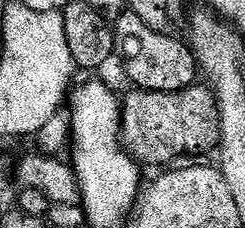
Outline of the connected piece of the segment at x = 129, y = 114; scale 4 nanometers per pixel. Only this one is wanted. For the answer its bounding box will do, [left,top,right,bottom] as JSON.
[121,85,221,168]

